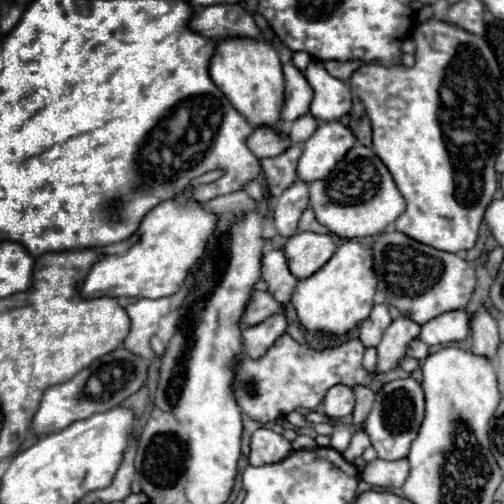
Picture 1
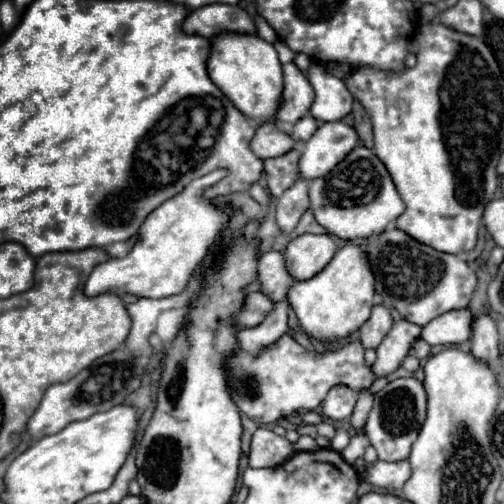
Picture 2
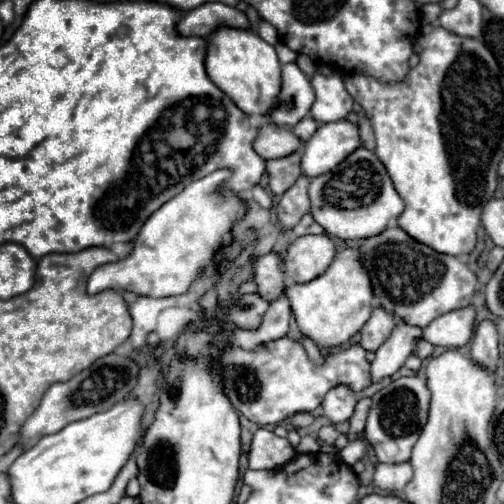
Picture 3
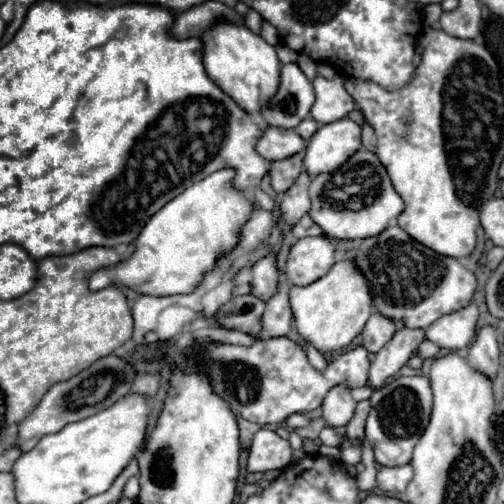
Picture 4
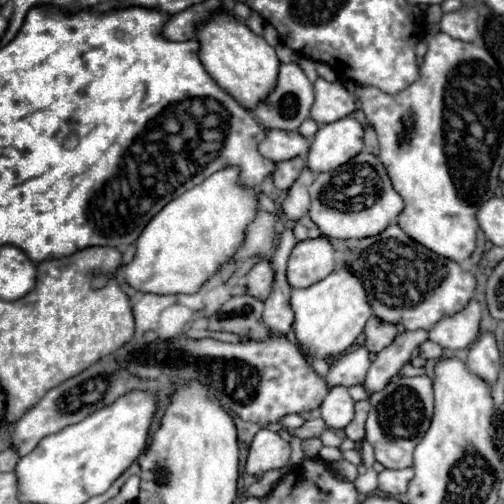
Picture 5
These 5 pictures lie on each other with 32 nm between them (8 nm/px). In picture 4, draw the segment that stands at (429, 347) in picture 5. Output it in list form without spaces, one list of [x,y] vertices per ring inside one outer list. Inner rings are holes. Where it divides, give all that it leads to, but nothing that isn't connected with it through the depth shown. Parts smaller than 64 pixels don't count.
[[[424,340],[420,346],[418,346],[418,350],[416,350],[416,354],[420,356],[420,358],[436,358],[438,356],[438,346],[436,344],[432,344],[430,340]]]

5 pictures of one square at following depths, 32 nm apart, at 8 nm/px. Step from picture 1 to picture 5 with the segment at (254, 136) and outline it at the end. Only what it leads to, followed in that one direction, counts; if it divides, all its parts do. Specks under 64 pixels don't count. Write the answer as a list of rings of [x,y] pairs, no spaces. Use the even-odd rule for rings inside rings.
[[[266,132],[266,138],[258,144],[258,152],[272,160],[282,162],[294,156],[306,156],[310,140],[298,132]]]

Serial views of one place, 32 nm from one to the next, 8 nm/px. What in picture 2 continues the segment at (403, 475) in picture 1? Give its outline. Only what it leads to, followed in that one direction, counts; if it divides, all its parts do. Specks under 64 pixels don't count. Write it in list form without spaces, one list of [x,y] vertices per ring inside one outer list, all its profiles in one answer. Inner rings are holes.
[[[376,460],[374,464],[370,464],[366,468],[364,480],[378,488],[398,490],[404,486],[404,482],[410,478],[410,474],[412,474],[412,468],[410,468],[408,460],[400,460],[400,462]]]

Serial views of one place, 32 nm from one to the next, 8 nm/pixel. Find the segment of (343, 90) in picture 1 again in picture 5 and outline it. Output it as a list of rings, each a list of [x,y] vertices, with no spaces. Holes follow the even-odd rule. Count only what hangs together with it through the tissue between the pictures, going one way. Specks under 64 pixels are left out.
[[[318,78],[314,82],[316,90],[316,102],[312,106],[312,120],[318,124],[330,124],[336,122],[356,110],[352,94],[342,86],[340,80],[328,82],[324,78]]]

